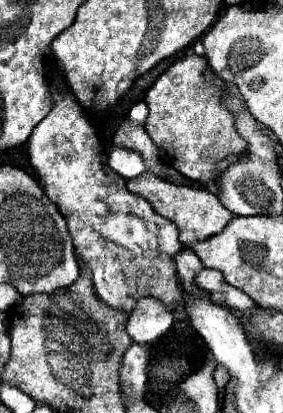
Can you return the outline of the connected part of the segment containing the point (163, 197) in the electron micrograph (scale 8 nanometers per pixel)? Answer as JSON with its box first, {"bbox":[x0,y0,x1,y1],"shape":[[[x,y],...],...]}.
{"bbox":[126,172,234,248],"shape":[[[146,172],[146,174],[142,174],[142,176],[134,178],[134,180],[128,180],[126,186],[128,186],[128,190],[132,194],[142,196],[144,200],[148,200],[156,214],[160,214],[166,220],[172,220],[178,226],[178,238],[180,238],[184,248],[192,248],[192,244],[202,242],[202,240],[222,232],[222,228],[234,216],[230,210],[226,210],[220,204],[220,200],[212,192],[208,192],[204,188],[194,188],[194,186],[170,182],[168,178],[154,176],[150,172]]]}

